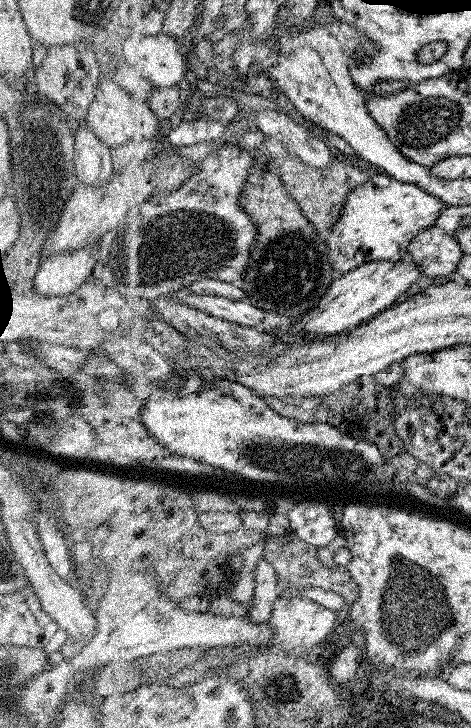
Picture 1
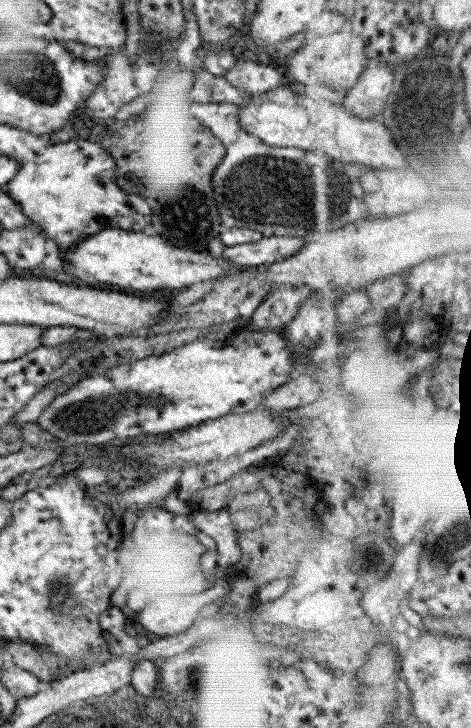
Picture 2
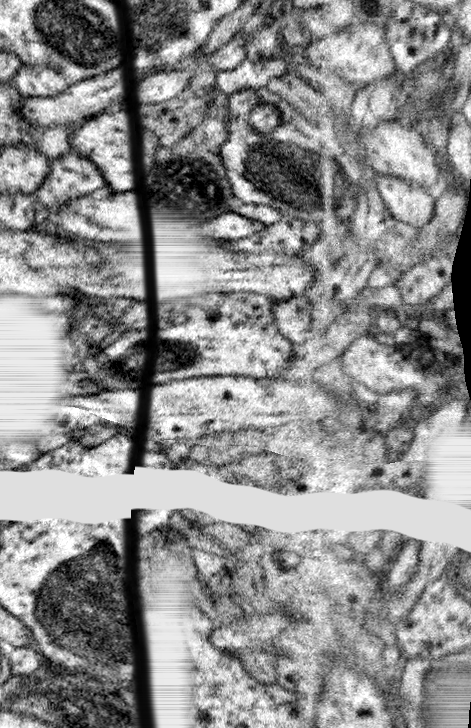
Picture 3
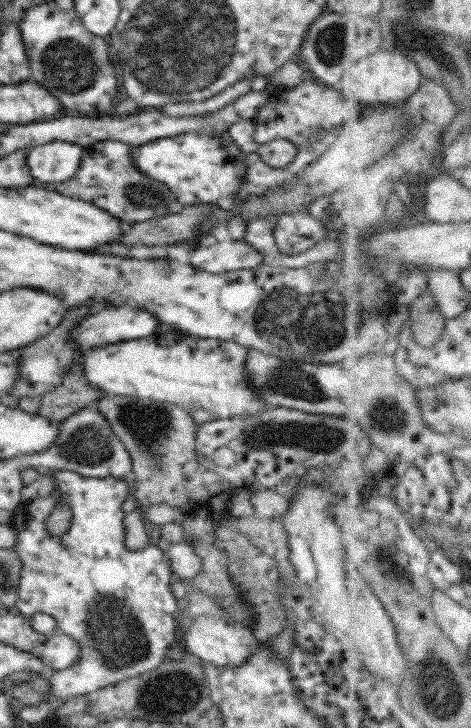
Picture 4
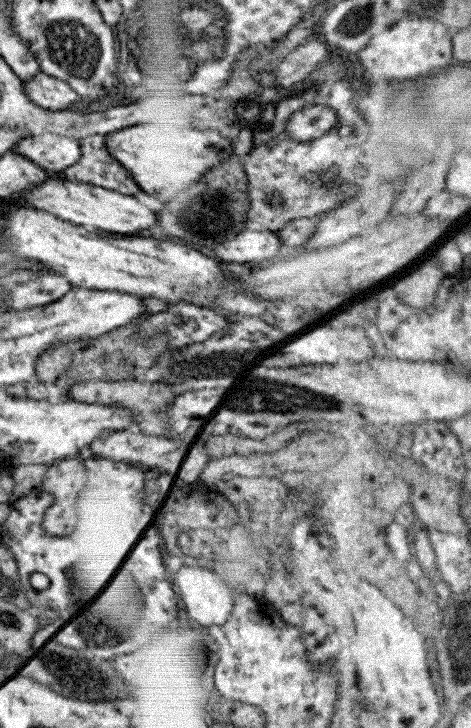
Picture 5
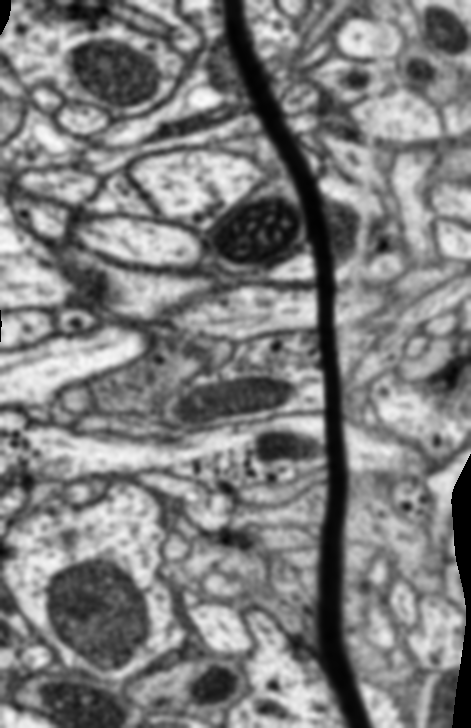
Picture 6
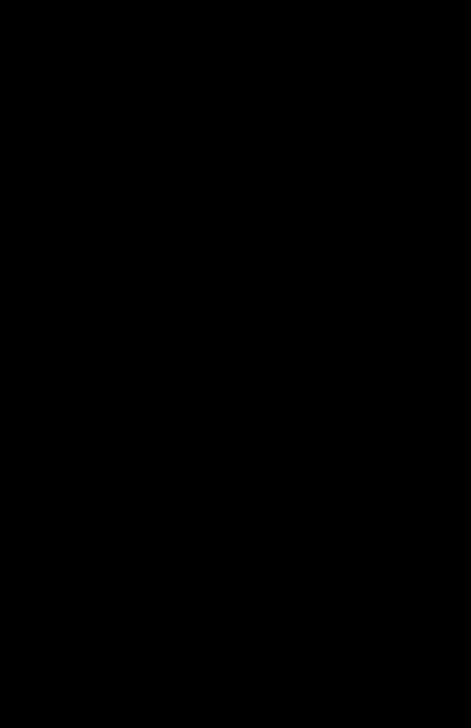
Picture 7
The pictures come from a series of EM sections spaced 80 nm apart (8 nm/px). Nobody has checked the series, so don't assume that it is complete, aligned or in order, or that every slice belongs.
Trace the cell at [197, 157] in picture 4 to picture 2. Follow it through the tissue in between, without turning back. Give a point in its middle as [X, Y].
[69, 189]

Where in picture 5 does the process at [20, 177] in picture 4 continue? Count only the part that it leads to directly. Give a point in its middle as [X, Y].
[13, 174]

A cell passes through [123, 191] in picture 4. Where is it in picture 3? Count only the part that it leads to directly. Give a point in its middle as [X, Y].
[70, 177]

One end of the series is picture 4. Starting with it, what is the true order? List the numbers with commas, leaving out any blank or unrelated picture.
4, 5, 6, 3, 1, 2

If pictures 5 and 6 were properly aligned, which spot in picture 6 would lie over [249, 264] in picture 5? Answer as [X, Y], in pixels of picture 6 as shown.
[285, 287]

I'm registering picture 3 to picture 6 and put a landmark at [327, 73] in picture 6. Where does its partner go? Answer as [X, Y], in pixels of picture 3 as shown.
[286, 22]

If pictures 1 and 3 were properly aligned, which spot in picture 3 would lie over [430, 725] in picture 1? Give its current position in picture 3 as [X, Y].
[52, 709]

